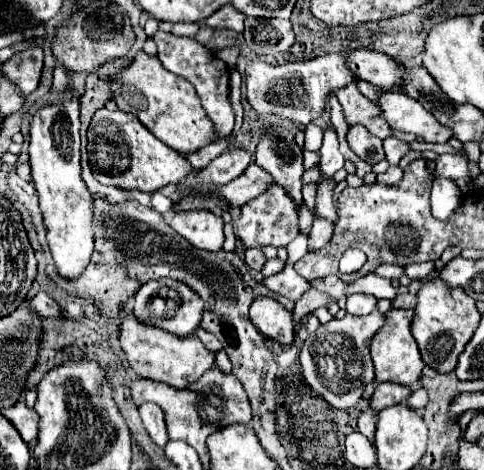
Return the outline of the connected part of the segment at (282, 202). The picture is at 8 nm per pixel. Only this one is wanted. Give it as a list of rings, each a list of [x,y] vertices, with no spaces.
[[[271,186],[263,196],[247,202],[241,208],[241,218],[237,222],[237,236],[245,244],[245,248],[261,248],[261,246],[287,246],[291,240],[299,236],[299,212],[295,208],[295,200],[283,192],[279,186]]]

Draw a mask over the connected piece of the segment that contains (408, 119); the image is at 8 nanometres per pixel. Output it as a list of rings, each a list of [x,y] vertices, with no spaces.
[[[383,92],[379,98],[379,108],[381,116],[393,130],[415,134],[425,142],[447,142],[453,136],[447,126],[439,124],[431,112],[403,92]]]

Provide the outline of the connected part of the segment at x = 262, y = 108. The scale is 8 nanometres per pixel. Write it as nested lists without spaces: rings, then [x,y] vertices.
[[[323,54],[305,62],[287,62],[281,66],[271,66],[265,62],[249,62],[245,70],[245,86],[247,98],[253,110],[259,116],[279,114],[283,118],[291,118],[299,124],[309,124],[325,110],[325,98],[335,88],[343,88],[343,84],[351,84],[357,80],[355,72],[351,72],[347,64],[347,54]]]

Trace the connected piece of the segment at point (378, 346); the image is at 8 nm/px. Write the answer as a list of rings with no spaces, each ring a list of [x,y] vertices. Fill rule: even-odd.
[[[393,308],[391,312],[385,314],[383,328],[373,336],[371,358],[373,358],[373,364],[375,364],[375,380],[377,382],[395,382],[395,384],[411,386],[415,380],[421,378],[425,364],[423,364],[421,354],[417,350],[415,338],[411,336],[411,330],[409,330],[413,314],[415,314],[413,308],[409,308],[409,310]]]

